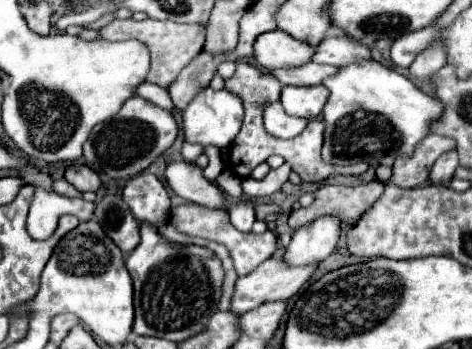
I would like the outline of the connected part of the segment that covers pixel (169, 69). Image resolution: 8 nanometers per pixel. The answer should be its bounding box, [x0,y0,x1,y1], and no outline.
[98,19,206,89]

